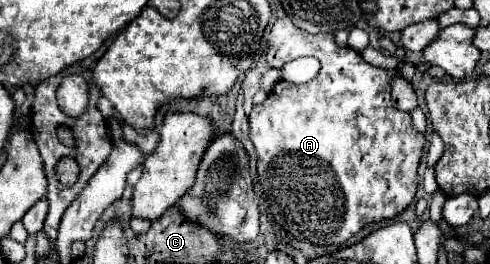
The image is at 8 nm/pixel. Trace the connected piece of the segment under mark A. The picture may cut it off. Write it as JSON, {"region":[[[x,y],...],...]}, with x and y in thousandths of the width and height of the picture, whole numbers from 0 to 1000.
{"region":[[[588,61],[580,68],[567,68],[555,98],[555,121],[551,121],[551,182],[547,182],[547,205],[543,205],[543,227],[551,250],[580,250],[584,235],[592,227],[604,227],[612,212],[641,212],[653,227],[657,258],[653,258],[653,280],[645,295],[637,295],[633,311],[624,318],[596,318],[596,311],[567,311],[559,326],[559,341],[547,356],[547,371],[535,386],[535,394],[522,394],[506,439],[506,470],[510,470],[510,530],[522,561],[522,591],[527,591],[527,682],[531,682],[531,705],[535,705],[535,727],[539,727],[539,750],[543,765],[551,773],[551,818],[559,826],[559,841],[600,909],[620,909],[620,917],[637,917],[637,924],[649,924],[649,932],[694,932],[694,924],[706,924],[718,894],[727,894],[743,856],[759,848],[759,841],[780,841],[780,833],[800,833],[808,826],[816,803],[824,803],[837,765],[845,758],[849,742],[849,712],[853,712],[853,621],[857,621],[857,598],[865,583],[865,545],[869,545],[869,523],[865,508],[853,508],[845,492],[845,470],[841,470],[841,447],[833,424],[816,424],[800,402],[796,386],[796,318],[804,303],[804,288],[812,280],[808,265],[788,265],[788,258],[771,258],[771,250],[759,250],[751,242],[735,197],[710,182],[710,174],[690,174],[682,159],[682,136],[678,129],[629,129],[620,114],[612,114],[608,98],[596,91],[596,76]]]}

